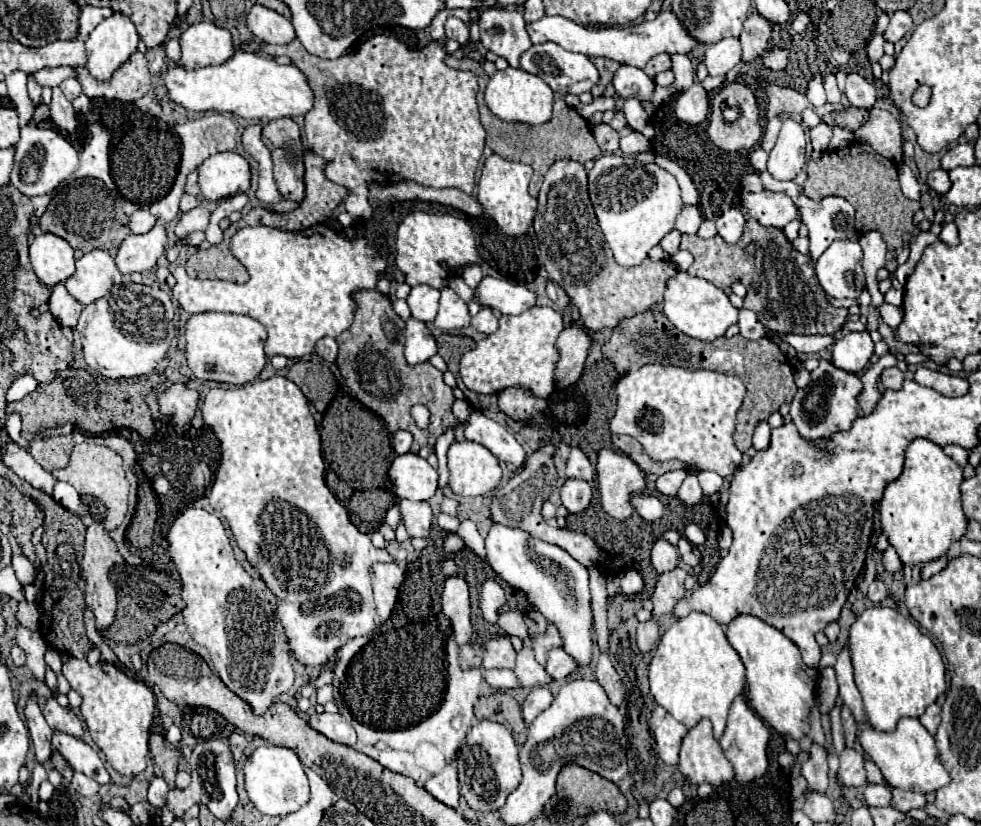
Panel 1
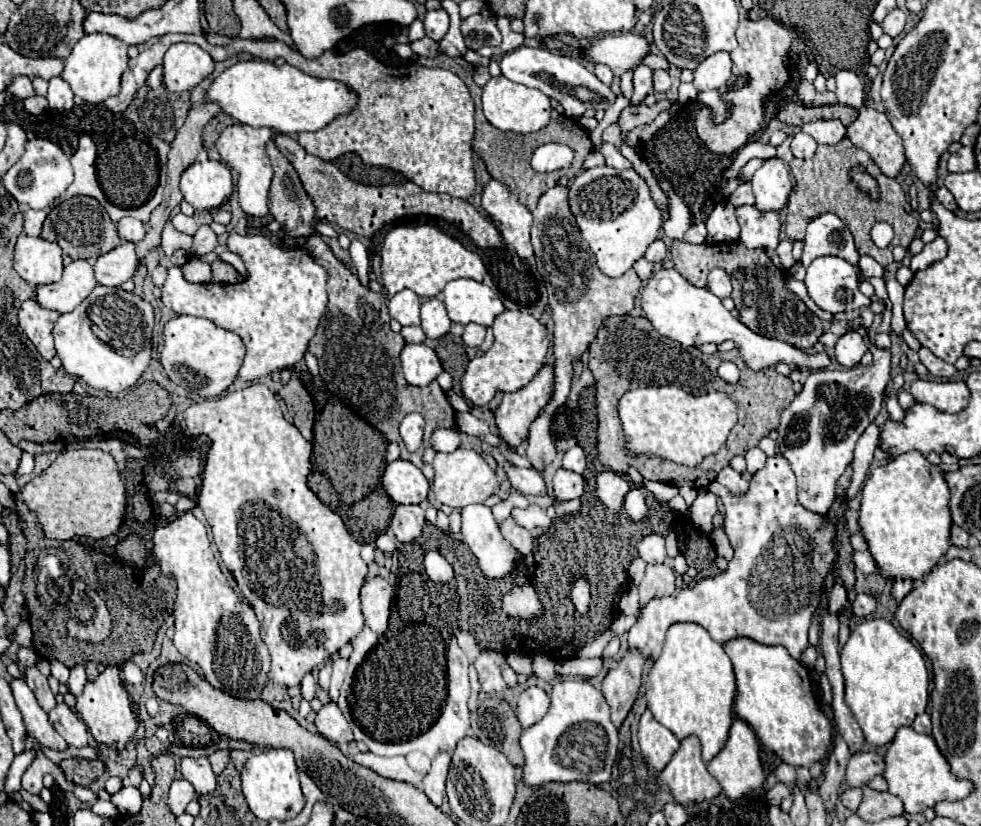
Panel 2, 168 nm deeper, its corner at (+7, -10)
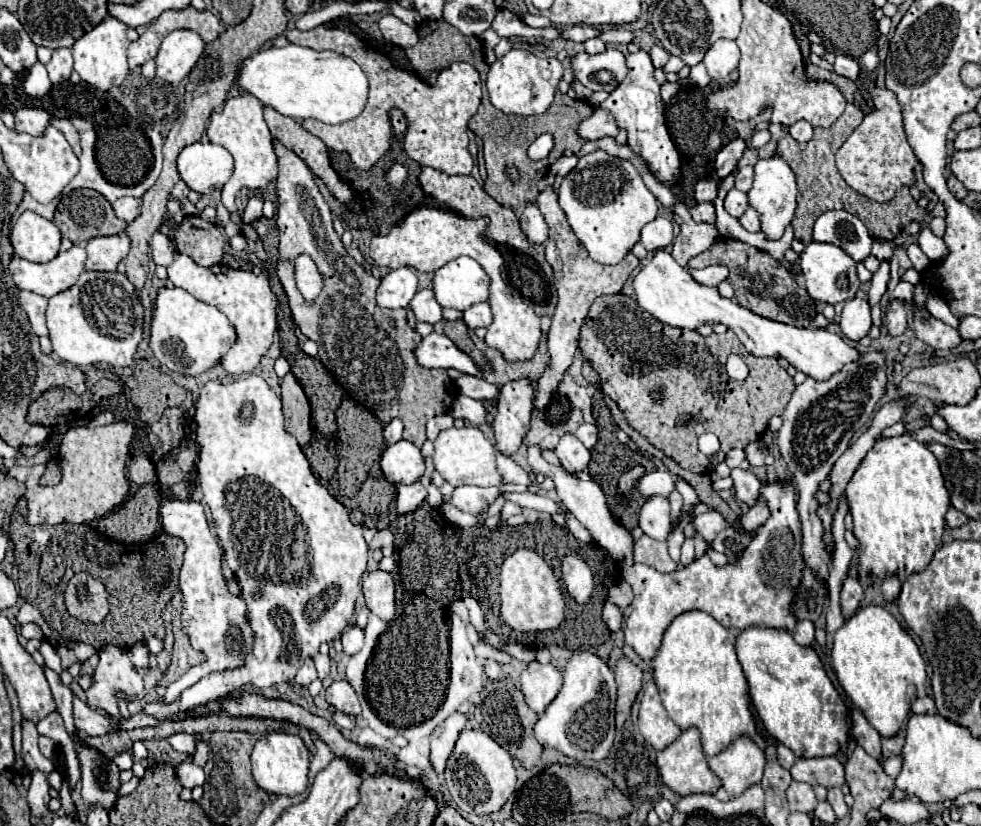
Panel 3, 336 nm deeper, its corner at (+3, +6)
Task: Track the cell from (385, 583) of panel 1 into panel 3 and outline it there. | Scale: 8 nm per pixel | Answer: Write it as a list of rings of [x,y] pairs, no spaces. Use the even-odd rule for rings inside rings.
[[[373,570],[363,576],[363,596],[367,608],[381,620],[391,620],[395,614],[393,576],[383,570]]]

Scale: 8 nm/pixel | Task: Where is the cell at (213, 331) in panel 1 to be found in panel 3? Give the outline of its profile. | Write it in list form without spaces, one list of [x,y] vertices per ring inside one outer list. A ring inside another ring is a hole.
[[[161,288],[155,300],[155,312],[151,320],[151,350],[157,360],[173,372],[199,376],[213,366],[221,364],[221,358],[237,342],[237,332],[229,318],[217,308],[193,298],[181,288]]]

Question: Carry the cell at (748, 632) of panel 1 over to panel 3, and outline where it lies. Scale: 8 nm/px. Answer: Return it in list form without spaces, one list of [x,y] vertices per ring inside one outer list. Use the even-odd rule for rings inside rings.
[[[745,628],[737,636],[737,656],[743,666],[745,678],[749,682],[749,696],[751,704],[765,724],[767,732],[791,748],[799,758],[815,758],[815,756],[835,756],[847,744],[847,706],[841,700],[839,692],[831,684],[825,674],[825,668],[815,654],[813,648],[801,646],[793,640],[789,632],[771,630],[771,628]]]

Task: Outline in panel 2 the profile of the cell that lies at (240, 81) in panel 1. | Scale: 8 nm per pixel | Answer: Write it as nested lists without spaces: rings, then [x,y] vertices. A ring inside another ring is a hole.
[[[247,60],[247,62],[233,64],[227,70],[223,70],[209,86],[207,100],[217,102],[223,112],[227,112],[231,118],[235,118],[241,124],[247,124],[253,128],[267,126],[281,134],[293,134],[293,132],[317,132],[323,126],[327,126],[329,122],[333,122],[337,116],[349,114],[357,106],[357,92],[339,80],[309,76],[289,64],[277,66],[275,62],[269,62],[269,60],[267,62],[265,60]]]

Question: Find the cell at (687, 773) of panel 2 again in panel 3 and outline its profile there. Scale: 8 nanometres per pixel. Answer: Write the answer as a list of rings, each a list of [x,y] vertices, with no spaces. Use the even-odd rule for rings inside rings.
[[[697,728],[683,730],[683,734],[673,744],[669,744],[665,750],[661,750],[657,754],[657,768],[661,772],[663,782],[681,796],[695,794],[695,792],[715,794],[717,788],[721,786],[721,780],[711,772],[711,768],[707,764],[707,756],[703,754],[703,748],[701,748],[701,732]]]

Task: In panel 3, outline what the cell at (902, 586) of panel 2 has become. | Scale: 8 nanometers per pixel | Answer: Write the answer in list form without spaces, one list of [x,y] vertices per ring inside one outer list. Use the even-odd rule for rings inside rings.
[[[887,576],[883,580],[883,594],[885,594],[885,600],[895,600],[899,596],[899,590],[901,590],[901,580],[897,576]]]

